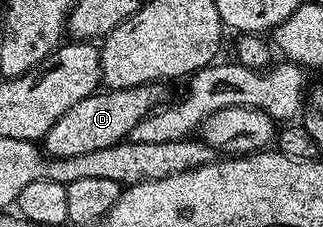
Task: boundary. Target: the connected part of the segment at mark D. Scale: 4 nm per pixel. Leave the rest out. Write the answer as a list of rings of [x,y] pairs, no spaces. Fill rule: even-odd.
[[[162,82],[142,83],[139,87],[126,87],[120,91],[107,89],[103,91],[104,95],[96,93],[85,97],[63,114],[46,134],[44,152],[52,158],[64,159],[94,153],[97,149],[124,142],[132,129],[164,102],[163,87]]]

